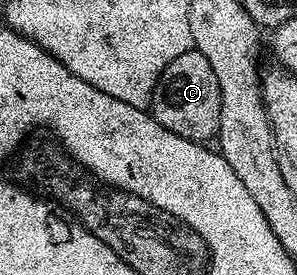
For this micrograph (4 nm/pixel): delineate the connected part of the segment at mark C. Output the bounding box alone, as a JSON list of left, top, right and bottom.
[148,50,219,142]

